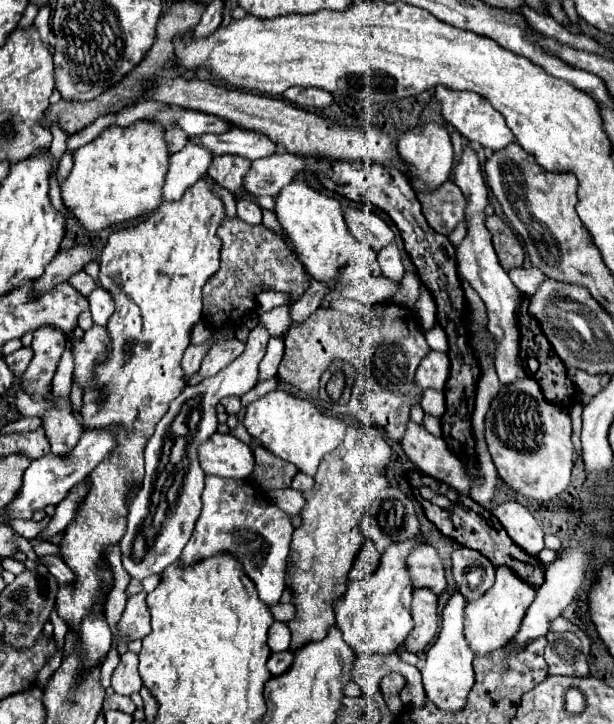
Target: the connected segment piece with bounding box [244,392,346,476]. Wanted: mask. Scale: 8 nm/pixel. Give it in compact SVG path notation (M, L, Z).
M270 392L264 398L252 402L244 414L244 426L250 436L258 438L264 448L282 460L292 462L300 472L314 476L324 454L332 452L346 434L346 424L340 418L324 416L310 400L304 400L304 408L288 408L288 396L284 392Z

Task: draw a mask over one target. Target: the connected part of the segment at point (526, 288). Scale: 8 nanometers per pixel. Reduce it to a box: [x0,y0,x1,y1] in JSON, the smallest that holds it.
[508,268,544,296]

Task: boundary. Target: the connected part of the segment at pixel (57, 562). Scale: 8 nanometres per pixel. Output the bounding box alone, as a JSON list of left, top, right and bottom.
[40,556,76,586]

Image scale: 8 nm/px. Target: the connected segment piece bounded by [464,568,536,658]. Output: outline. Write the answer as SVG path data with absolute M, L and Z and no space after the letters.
M496 568L496 584L484 596L480 596L480 600L466 602L466 608L464 608L466 640L474 656L478 658L488 656L494 650L504 648L518 632L524 612L534 600L534 596L536 596L536 590L528 582L516 578L516 574L512 574L510 568Z

